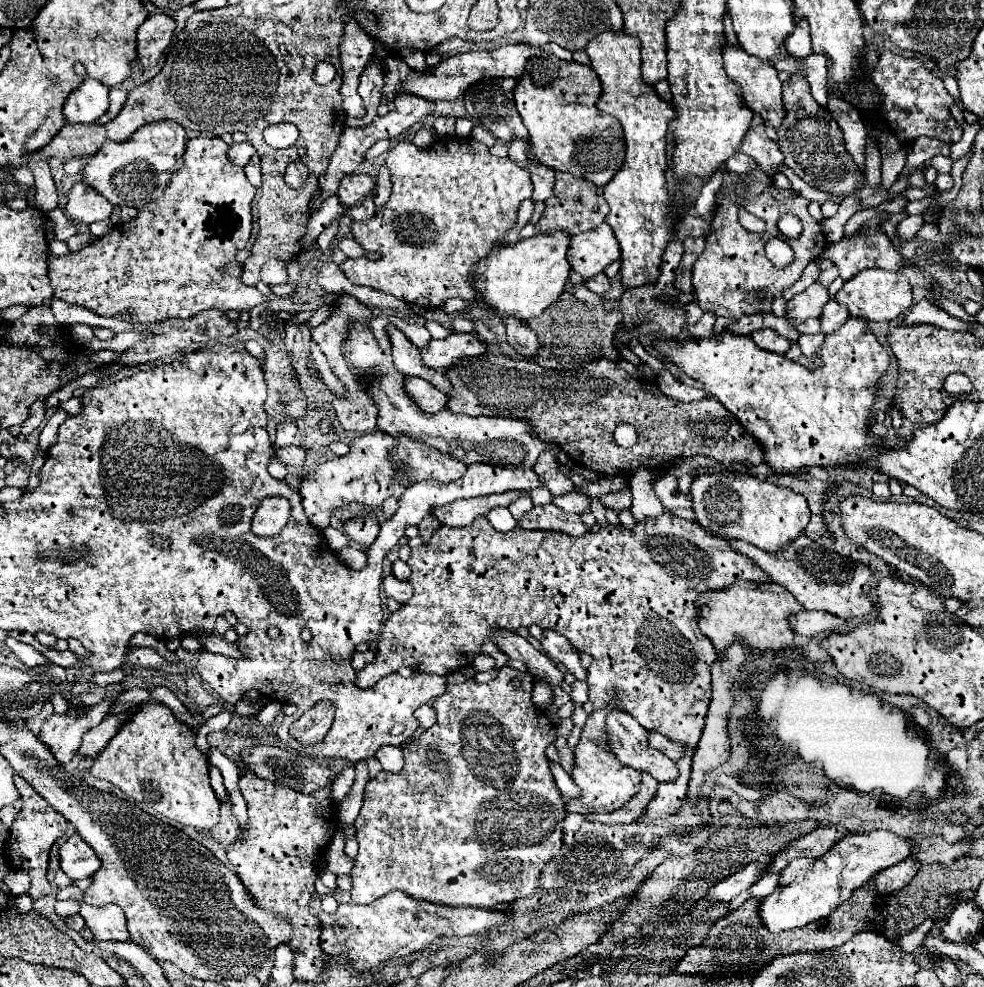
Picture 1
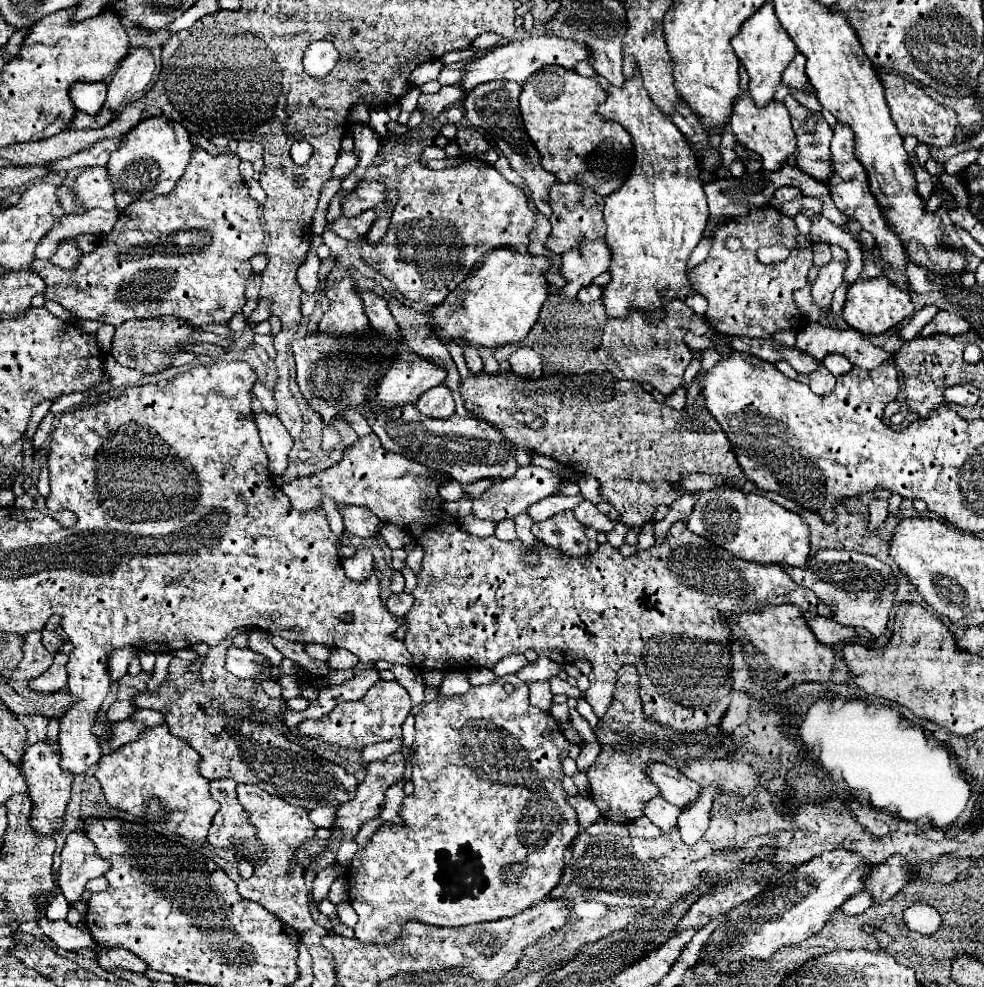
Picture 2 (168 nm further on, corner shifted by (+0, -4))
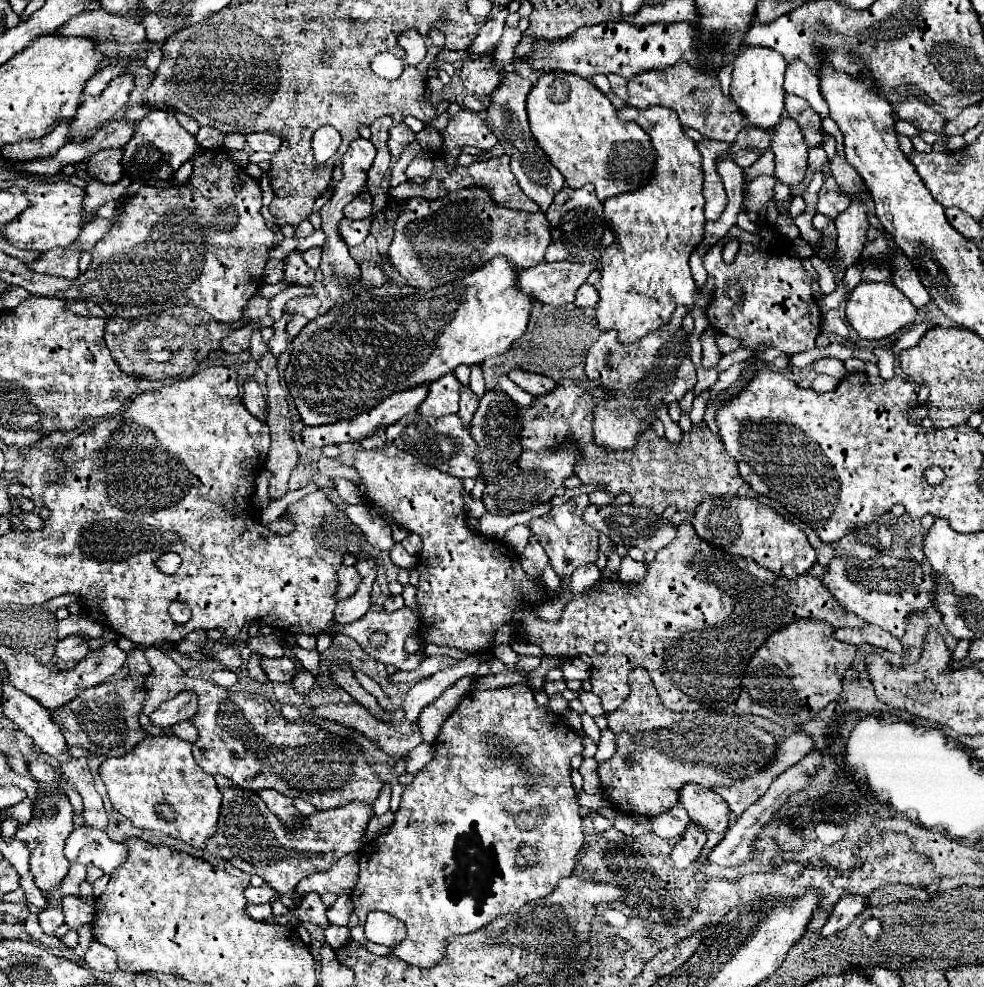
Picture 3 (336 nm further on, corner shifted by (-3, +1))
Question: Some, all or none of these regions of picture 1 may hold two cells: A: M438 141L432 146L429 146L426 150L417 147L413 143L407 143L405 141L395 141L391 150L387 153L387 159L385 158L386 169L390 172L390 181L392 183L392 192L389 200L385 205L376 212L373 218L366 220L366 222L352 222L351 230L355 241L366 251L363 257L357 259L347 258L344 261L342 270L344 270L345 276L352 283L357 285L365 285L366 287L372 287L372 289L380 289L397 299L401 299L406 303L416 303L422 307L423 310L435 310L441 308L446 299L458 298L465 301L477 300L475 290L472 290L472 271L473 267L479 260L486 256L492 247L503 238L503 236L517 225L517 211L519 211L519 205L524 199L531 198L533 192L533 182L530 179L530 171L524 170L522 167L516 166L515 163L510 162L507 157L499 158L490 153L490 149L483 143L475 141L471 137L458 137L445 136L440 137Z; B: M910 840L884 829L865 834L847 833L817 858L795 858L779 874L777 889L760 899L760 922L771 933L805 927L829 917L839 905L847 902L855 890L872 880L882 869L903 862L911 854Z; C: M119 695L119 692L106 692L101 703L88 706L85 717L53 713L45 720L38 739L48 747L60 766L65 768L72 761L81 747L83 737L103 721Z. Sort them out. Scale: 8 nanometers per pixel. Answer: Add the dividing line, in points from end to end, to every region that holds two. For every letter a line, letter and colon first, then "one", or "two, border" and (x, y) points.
A: one
B: one
C: one

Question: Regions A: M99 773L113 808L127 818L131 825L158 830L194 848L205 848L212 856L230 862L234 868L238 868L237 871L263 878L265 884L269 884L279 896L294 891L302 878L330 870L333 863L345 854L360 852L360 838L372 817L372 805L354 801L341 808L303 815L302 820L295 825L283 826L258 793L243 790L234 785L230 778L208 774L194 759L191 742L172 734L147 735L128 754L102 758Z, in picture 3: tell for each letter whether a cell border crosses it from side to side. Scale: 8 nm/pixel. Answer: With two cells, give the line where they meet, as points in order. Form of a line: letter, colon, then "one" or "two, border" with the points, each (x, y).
A: two, border (213, 776), (216, 787), (222, 797), (216, 830), (204, 843), (205, 847)

